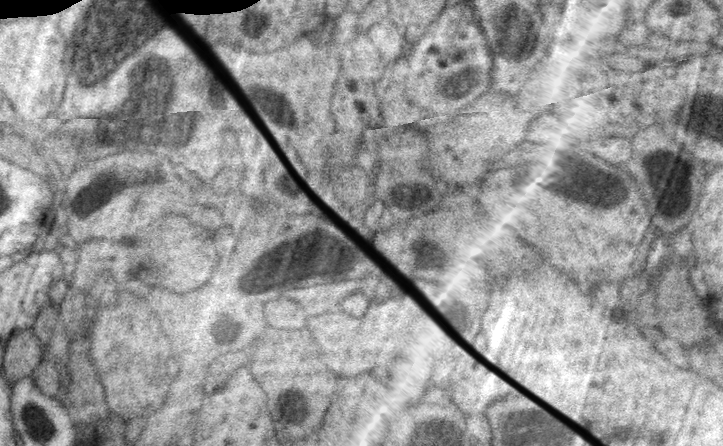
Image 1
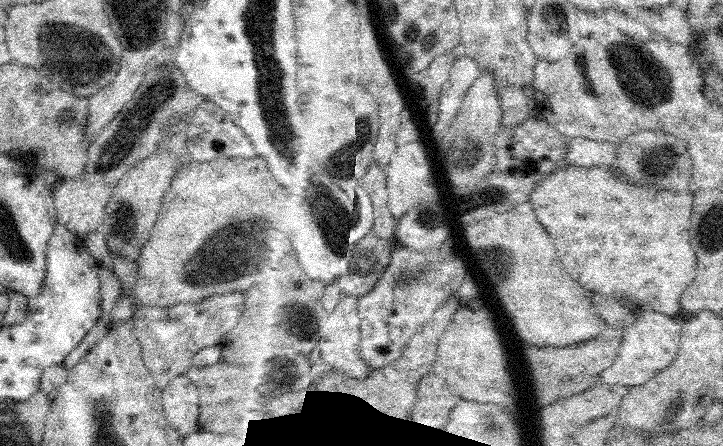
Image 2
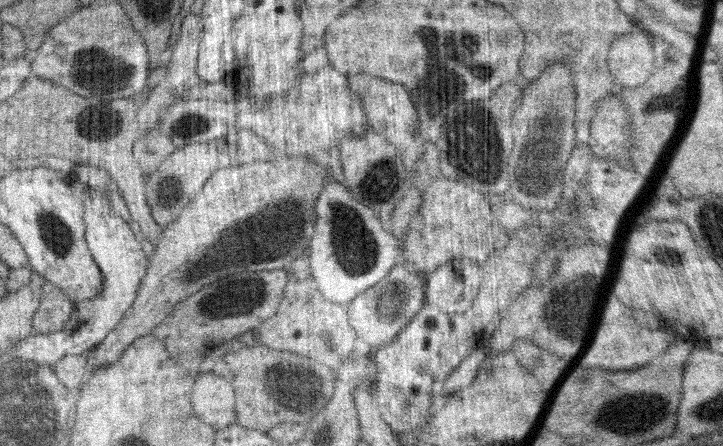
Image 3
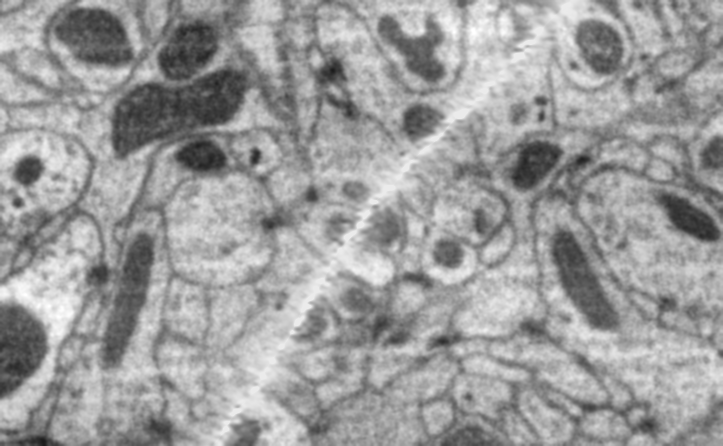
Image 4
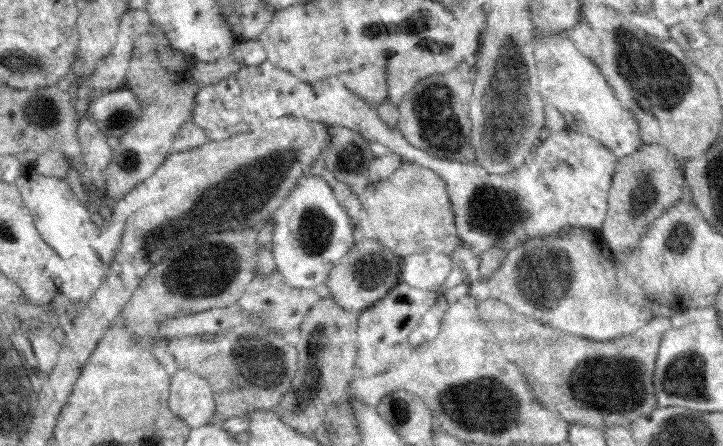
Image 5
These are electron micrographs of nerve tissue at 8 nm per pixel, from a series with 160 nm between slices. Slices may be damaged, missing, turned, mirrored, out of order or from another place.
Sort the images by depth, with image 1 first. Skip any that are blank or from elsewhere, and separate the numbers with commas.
1, 4, 2, 3, 5

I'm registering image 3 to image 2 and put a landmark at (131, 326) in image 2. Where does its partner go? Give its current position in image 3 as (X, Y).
(164, 312)

